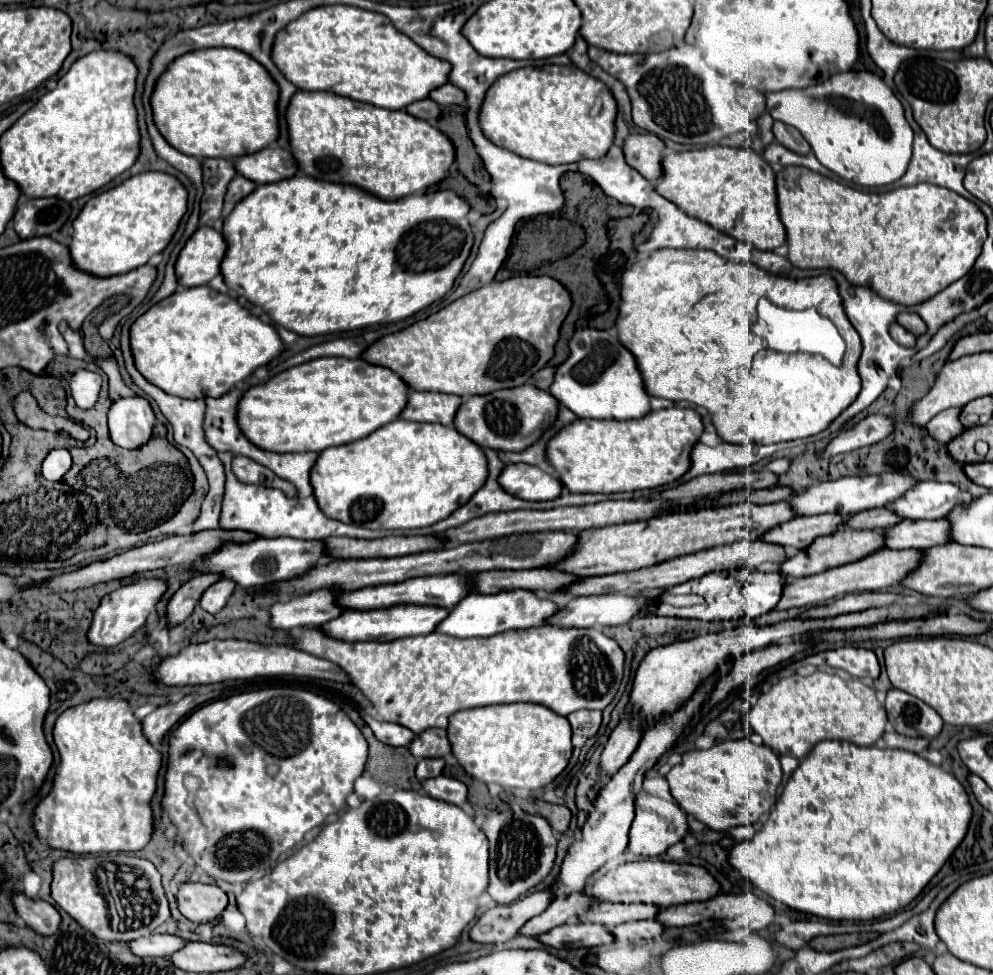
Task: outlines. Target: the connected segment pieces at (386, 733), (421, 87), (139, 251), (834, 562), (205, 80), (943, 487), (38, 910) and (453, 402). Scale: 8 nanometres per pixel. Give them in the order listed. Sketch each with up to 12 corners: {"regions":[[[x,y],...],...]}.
{"regions":[[[362,711],[374,735],[392,747],[404,747],[414,739],[408,727],[376,721]],[[316,7],[272,59],[306,91],[406,109],[452,65],[386,15]],[[162,171],[92,197],[74,265],[128,273],[166,249],[188,191]],[[844,527],[780,565],[806,577],[882,549],[882,531]],[[236,49],[178,57],[152,93],[178,151],[278,141],[280,87]],[[922,481],[890,509],[904,519],[942,519],[974,495]],[[16,893],[14,907],[38,935],[54,935],[60,913],[46,901]],[[412,391],[400,417],[454,425],[462,397]]]}

